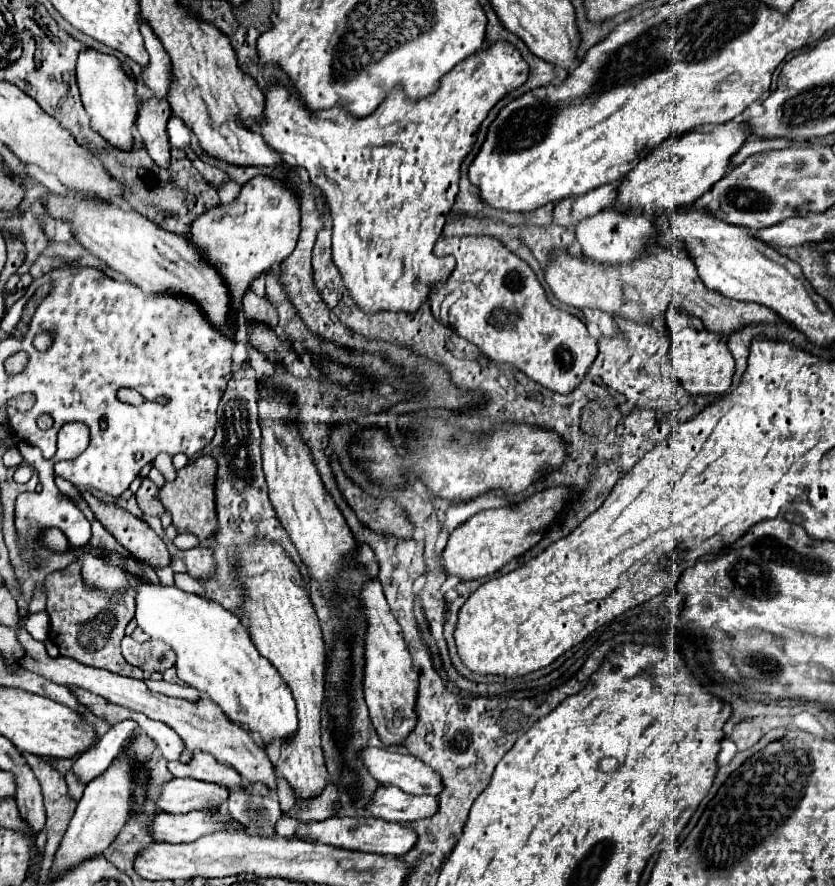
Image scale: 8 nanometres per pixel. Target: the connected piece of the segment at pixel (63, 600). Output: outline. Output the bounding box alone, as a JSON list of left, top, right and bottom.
[43,563,144,680]

